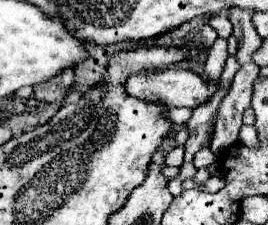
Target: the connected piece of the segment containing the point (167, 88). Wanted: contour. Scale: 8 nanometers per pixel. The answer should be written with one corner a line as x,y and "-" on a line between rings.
170,68
164,72
138,74
128,78
126,92
144,98
160,100
166,106
196,108
206,104
220,90
220,82
208,82
200,74
182,68

